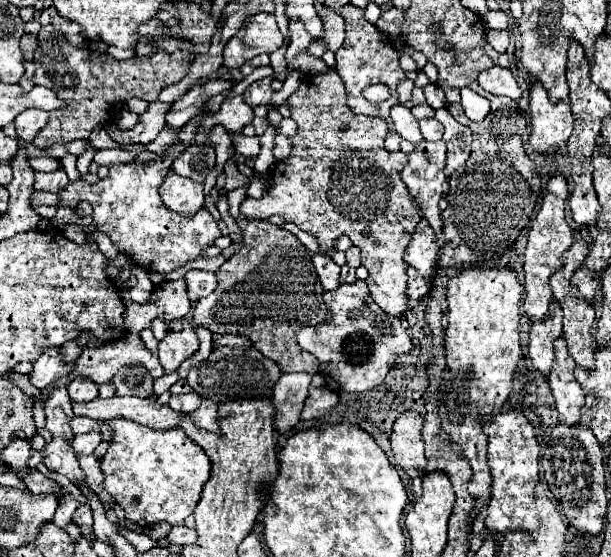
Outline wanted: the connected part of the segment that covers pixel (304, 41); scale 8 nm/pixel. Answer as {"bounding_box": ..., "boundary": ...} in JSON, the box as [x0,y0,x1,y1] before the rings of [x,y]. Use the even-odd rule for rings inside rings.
{"bounding_box":[285,21,312,67],"boundary":[[[289,21],[289,31],[291,31],[291,42],[289,43],[289,47],[287,47],[285,59],[287,59],[289,67],[291,67],[293,59],[295,59],[301,51],[307,49],[307,45],[309,45],[312,37],[305,31],[303,23],[299,23],[299,21]]]}

